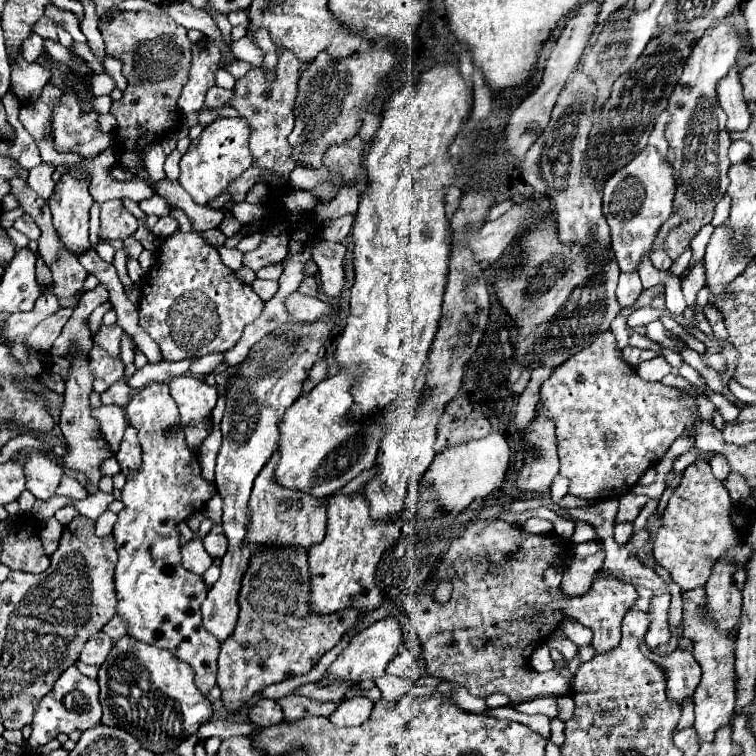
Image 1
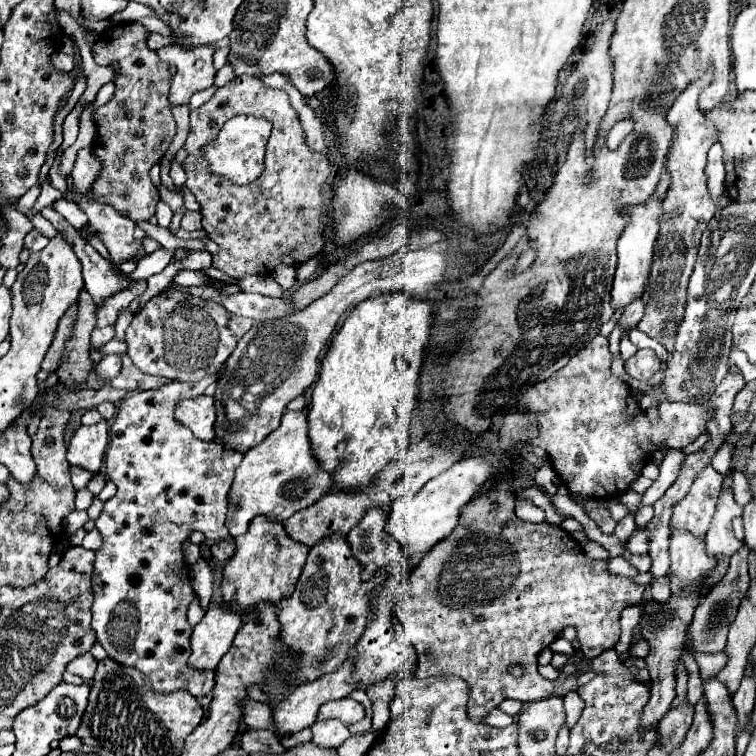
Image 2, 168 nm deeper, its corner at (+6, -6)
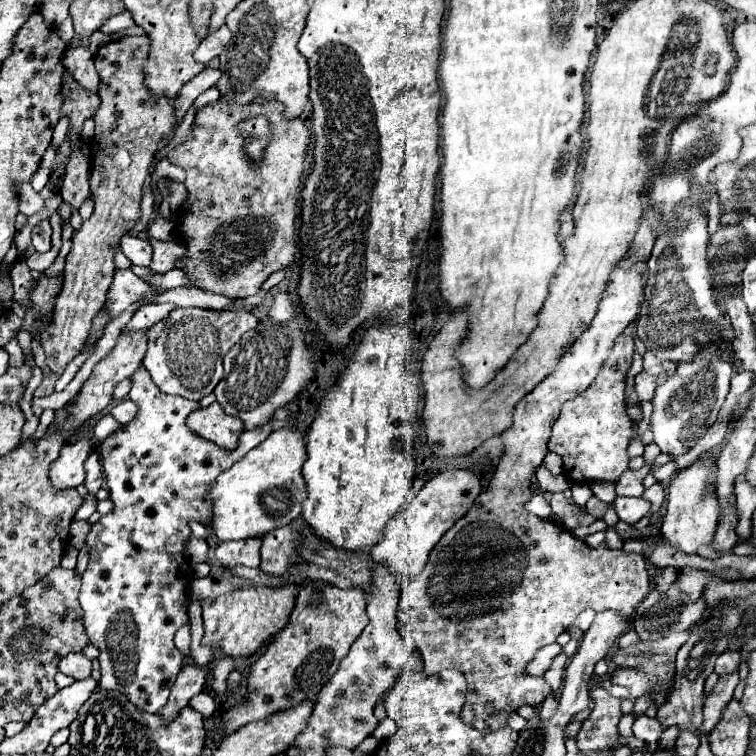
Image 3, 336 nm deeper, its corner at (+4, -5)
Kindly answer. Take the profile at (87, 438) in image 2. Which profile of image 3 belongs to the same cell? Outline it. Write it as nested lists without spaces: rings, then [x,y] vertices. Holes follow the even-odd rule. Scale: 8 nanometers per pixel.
[[[83,438],[73,444],[67,444],[61,450],[61,456],[57,458],[57,462],[51,466],[49,476],[51,476],[53,486],[75,488],[75,486],[83,484],[83,480],[85,480],[83,464],[85,464],[87,456],[91,454],[91,450],[93,450],[91,438]]]

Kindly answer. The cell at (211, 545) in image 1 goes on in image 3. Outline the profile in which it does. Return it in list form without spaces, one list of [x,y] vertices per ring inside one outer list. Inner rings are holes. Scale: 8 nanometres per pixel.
[[[245,538],[241,542],[219,542],[215,558],[223,566],[257,568],[261,564],[259,548],[261,548],[261,538]]]

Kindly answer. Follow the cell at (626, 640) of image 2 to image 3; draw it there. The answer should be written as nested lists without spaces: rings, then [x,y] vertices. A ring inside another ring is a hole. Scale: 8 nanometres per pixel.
[[[633,712],[623,715],[618,724],[619,734],[625,738],[633,735],[632,725],[635,721],[635,716]]]

